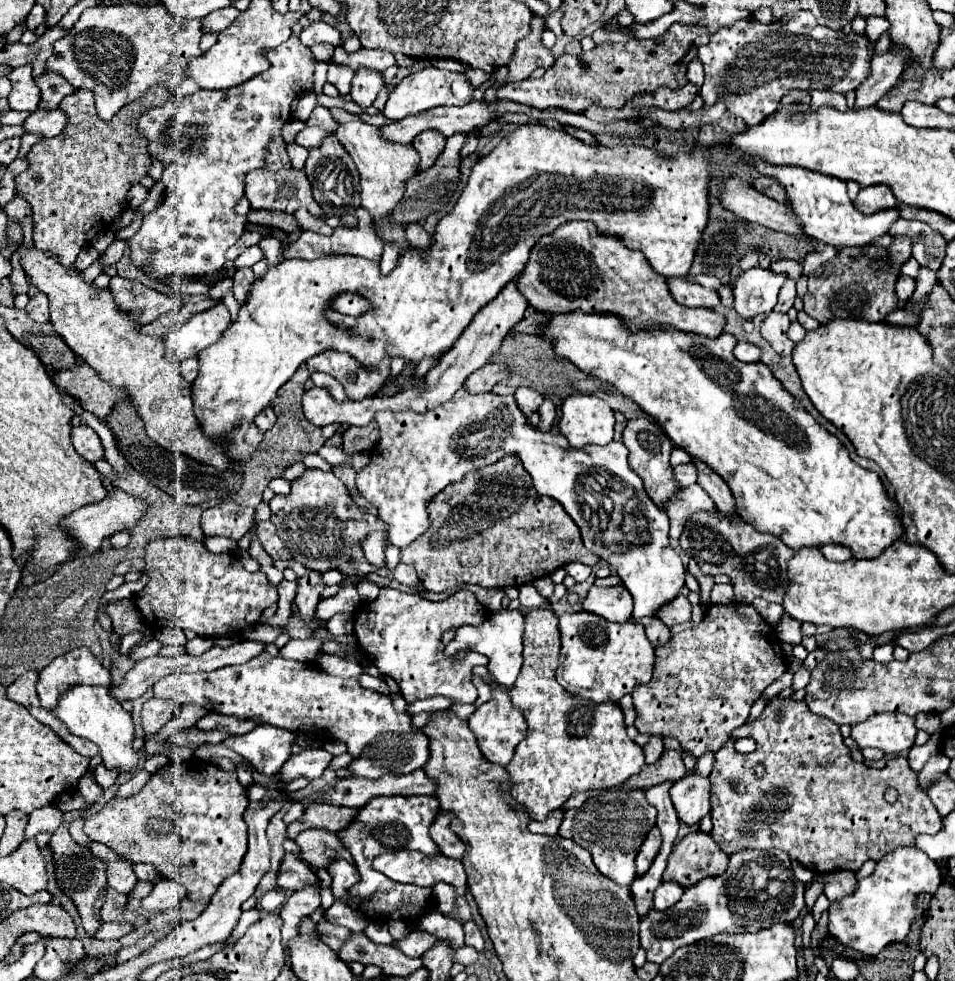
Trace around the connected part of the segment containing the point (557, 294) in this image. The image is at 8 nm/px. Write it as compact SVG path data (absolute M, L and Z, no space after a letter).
M568 222L540 238L518 276L518 290L530 306L544 314L614 314L630 332L674 328L686 334L718 338L726 320L710 308L686 308L674 302L668 284L654 274L644 254L624 248L614 236L600 236L592 222Z

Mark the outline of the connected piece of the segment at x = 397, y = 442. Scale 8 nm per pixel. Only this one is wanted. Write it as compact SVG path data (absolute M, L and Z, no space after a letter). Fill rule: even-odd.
M460 388L448 402L436 406L430 412L418 414L412 410L404 412L390 412L382 410L374 418L380 426L380 442L372 450L372 462L356 476L356 484L360 494L378 510L378 516L388 524L388 542L404 548L406 544L414 542L428 530L428 514L426 506L432 498L442 492L448 484L460 482L464 474L472 470L480 470L490 466L498 460L498 454L516 454L528 474L534 480L534 488L538 494L550 496L562 504L568 516L576 522L582 532L584 546L606 560L616 574L624 580L626 590L634 598L634 618L654 616L654 612L670 602L674 596L680 594L684 586L686 568L682 566L680 554L670 546L668 540L668 516L660 510L646 494L642 480L630 470L628 466L628 450L622 442L612 440L606 446L584 446L582 450L574 450L568 440L558 434L552 436L550 432L538 432L528 422L526 416L518 410L512 396L498 396L492 392L484 394L470 394ZM602 500L612 500L612 512L606 514Z

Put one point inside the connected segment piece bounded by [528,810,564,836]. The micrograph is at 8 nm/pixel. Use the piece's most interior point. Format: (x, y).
(550, 826)

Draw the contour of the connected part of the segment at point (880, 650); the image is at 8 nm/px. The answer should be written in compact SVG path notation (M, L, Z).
M894 642L876 646L876 648L874 648L874 660L876 660L876 662L890 662L890 660L894 660L892 652L894 652Z

